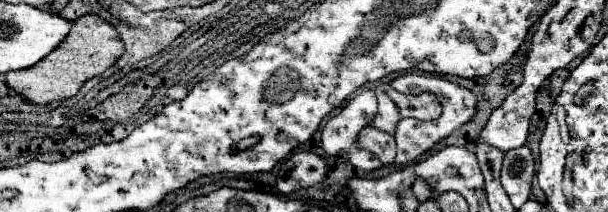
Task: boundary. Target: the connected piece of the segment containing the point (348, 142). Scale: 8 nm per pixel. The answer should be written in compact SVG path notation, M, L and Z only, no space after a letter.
M363 90L362 93L358 93L354 99L348 101L348 105L336 115L332 117L326 127L322 129L322 147L328 155L344 155L356 169L362 169L362 171L374 171L374 169L380 169L382 163L376 155L372 155L370 151L366 149L360 149L358 147L358 133L360 129L374 117L374 113L377 111L377 98L372 90Z

